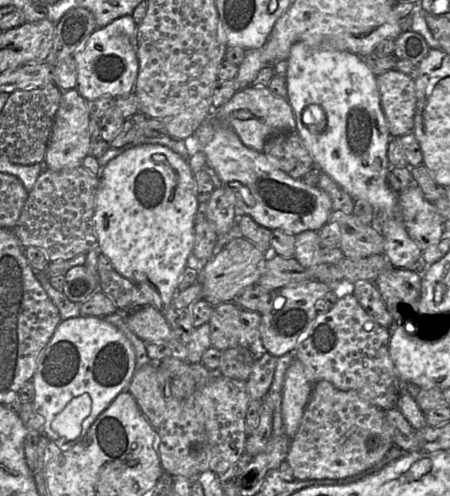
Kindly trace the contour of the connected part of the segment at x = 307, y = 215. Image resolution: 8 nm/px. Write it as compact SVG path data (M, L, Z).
M219 126L211 139L202 145L206 164L212 167L219 179L234 197L236 209L240 214L250 216L259 225L270 230L281 229L297 236L301 232L319 231L329 221L332 201L329 195L318 186L309 186L302 179L295 179L279 169L263 152L256 152L245 146L238 135L227 126Z

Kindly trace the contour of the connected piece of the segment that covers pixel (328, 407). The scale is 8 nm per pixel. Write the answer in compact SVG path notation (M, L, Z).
M325 380L314 383L285 460L293 470L294 480L342 479L365 472L378 464L394 446L384 412L354 391L339 390Z

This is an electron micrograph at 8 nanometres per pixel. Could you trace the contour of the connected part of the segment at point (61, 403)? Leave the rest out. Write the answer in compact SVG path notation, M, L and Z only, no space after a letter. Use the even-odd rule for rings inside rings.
M79 316L60 321L38 359L31 380L34 387L32 403L43 419L43 435L59 444L73 445L79 442L99 414L118 394L127 390L136 369L136 356L131 343L111 323L95 316Z

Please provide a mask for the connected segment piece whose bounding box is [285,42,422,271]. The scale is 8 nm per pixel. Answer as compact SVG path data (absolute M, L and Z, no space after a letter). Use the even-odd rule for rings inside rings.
M303 42L292 45L286 61L288 63L285 77L287 100L295 116L295 132L309 151L315 165L354 200L363 199L373 207L371 226L384 238L384 255L390 265L393 268L420 270L422 250L409 236L403 224L398 208L398 193L387 183L387 175L391 167L387 158L387 148L391 135L381 107L377 76L355 53L310 47Z

